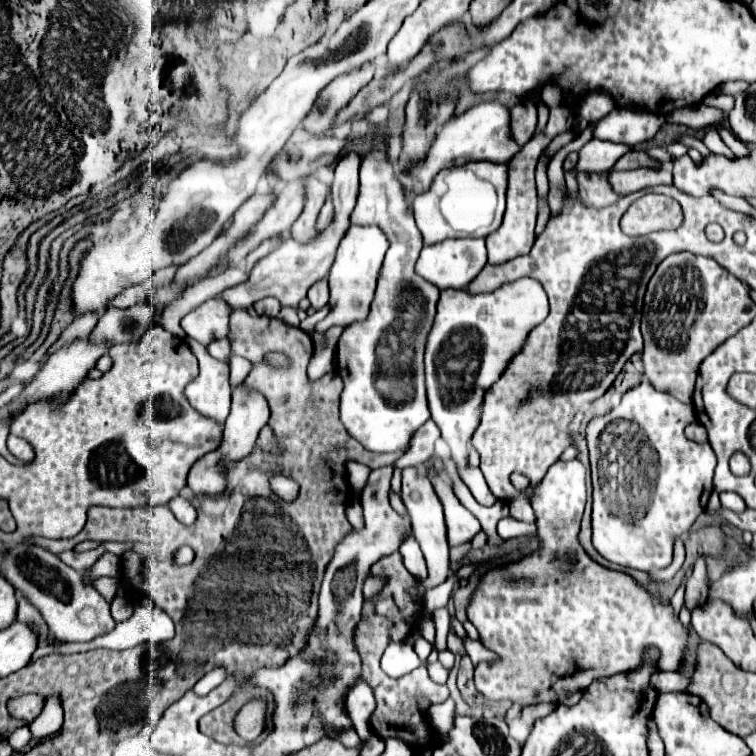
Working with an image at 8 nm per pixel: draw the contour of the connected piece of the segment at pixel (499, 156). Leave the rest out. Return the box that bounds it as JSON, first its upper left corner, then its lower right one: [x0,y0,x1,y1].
[398,100,520,190]

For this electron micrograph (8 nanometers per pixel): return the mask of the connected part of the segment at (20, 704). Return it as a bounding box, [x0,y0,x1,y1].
[8,694,44,724]

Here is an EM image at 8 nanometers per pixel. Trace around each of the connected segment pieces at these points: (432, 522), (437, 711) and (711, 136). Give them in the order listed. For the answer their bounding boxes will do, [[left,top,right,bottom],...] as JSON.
[[401,467,452,599],[428,698,454,734],[702,128,734,156]]

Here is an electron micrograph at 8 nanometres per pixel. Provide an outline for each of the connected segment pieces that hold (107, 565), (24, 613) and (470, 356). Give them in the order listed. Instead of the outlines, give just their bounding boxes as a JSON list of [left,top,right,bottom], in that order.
[[84,552,120,582],[18,598,48,642],[424,278,548,506]]

